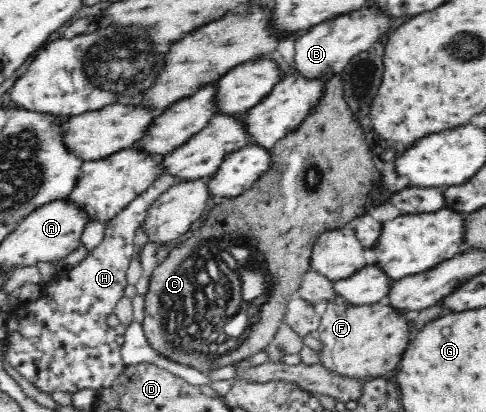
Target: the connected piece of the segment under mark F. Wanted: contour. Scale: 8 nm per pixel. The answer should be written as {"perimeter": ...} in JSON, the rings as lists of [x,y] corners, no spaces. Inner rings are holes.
{"perimeter":[[[339,299],[329,301],[328,307],[321,316],[318,329],[322,350],[319,352],[320,362],[328,368],[352,378],[383,377],[399,367],[400,360],[408,343],[412,341],[414,329],[412,327],[413,312],[398,310],[386,301],[369,304],[348,304]]]}

